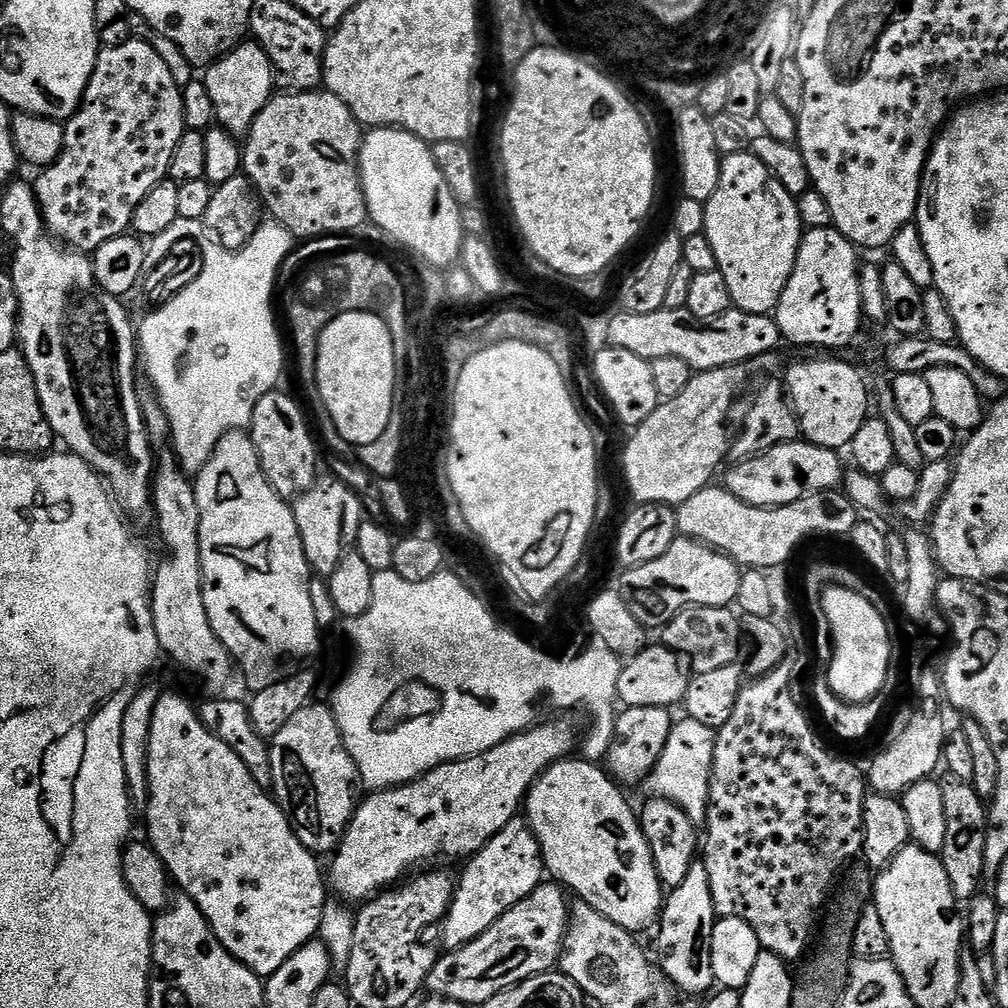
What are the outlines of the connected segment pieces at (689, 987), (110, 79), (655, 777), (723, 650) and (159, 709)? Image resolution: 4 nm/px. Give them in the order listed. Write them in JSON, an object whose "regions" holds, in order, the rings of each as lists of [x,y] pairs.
{"regions":[[[[693,862],[690,874],[686,874],[682,886],[667,893],[658,921],[660,952],[664,955],[662,971],[684,994],[700,994],[696,992],[704,991],[707,993],[713,987],[714,966],[710,966],[710,938],[714,934],[717,919],[706,866],[702,862]]],[[[138,39],[122,42],[122,46],[101,47],[96,65],[84,91],[79,110],[64,124],[64,149],[55,162],[34,180],[36,201],[44,214],[44,227],[61,244],[91,254],[102,242],[125,235],[132,227],[134,212],[144,199],[164,180],[169,179],[170,162],[185,132],[182,94],[174,82],[174,74],[158,58],[158,50]]],[[[687,718],[677,719],[658,758],[656,769],[646,781],[646,788],[649,788],[652,794],[665,800],[673,800],[698,830],[708,823],[708,799],[715,745],[716,732],[710,726],[702,726],[702,722],[694,722]]],[[[691,607],[676,613],[660,630],[660,642],[687,662],[694,674],[709,673],[737,663],[742,628],[729,607]]],[[[161,695],[155,710],[154,722],[150,724],[150,754],[148,755],[148,836],[147,843],[152,845],[153,850],[162,858],[162,862],[168,868],[169,877],[174,881],[175,887],[183,895],[188,896],[202,910],[208,924],[214,930],[214,934],[226,946],[226,950],[238,962],[242,962],[251,972],[261,978],[272,976],[303,944],[309,944],[317,939],[320,923],[322,922],[323,906],[326,901],[326,876],[320,873],[320,864],[317,857],[304,843],[294,834],[292,823],[288,816],[280,809],[280,805],[246,770],[246,762],[226,746],[215,734],[206,727],[200,719],[197,709],[184,696]]]]}

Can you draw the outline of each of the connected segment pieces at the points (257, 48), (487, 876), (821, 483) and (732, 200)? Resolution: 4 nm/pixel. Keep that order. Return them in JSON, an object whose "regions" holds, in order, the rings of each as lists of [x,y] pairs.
{"regions":[[[[255,42],[237,44],[231,52],[215,60],[203,73],[202,79],[214,102],[216,124],[237,138],[248,133],[262,106],[266,106],[266,102],[274,95],[272,63],[264,47]]],[[[520,818],[511,820],[506,826],[502,826],[502,830],[498,830],[498,834],[494,834],[494,838],[490,838],[486,846],[482,846],[482,850],[471,857],[464,866],[464,873],[458,876],[456,891],[452,893],[452,905],[438,925],[440,940],[445,944],[443,947],[448,950],[466,946],[474,942],[478,934],[490,930],[490,926],[494,926],[494,922],[498,922],[498,918],[502,918],[506,910],[518,906],[518,902],[522,902],[522,898],[529,896],[546,876],[538,838],[527,823]]],[[[793,442],[779,444],[768,452],[761,452],[751,460],[741,460],[728,472],[726,487],[742,502],[755,508],[781,508],[798,498],[831,492],[841,483],[842,467],[835,451],[819,448],[817,444]]],[[[751,150],[723,157],[718,190],[714,190],[704,206],[706,222],[702,234],[708,239],[710,246],[714,246],[716,266],[720,269],[722,278],[726,278],[726,286],[730,286],[733,305],[743,312],[763,316],[775,313],[776,304],[782,298],[782,290],[786,290],[790,282],[802,239],[796,201],[797,197],[789,194],[786,186],[782,186],[782,182],[778,182],[775,174],[766,166],[766,162],[762,162]]]]}

